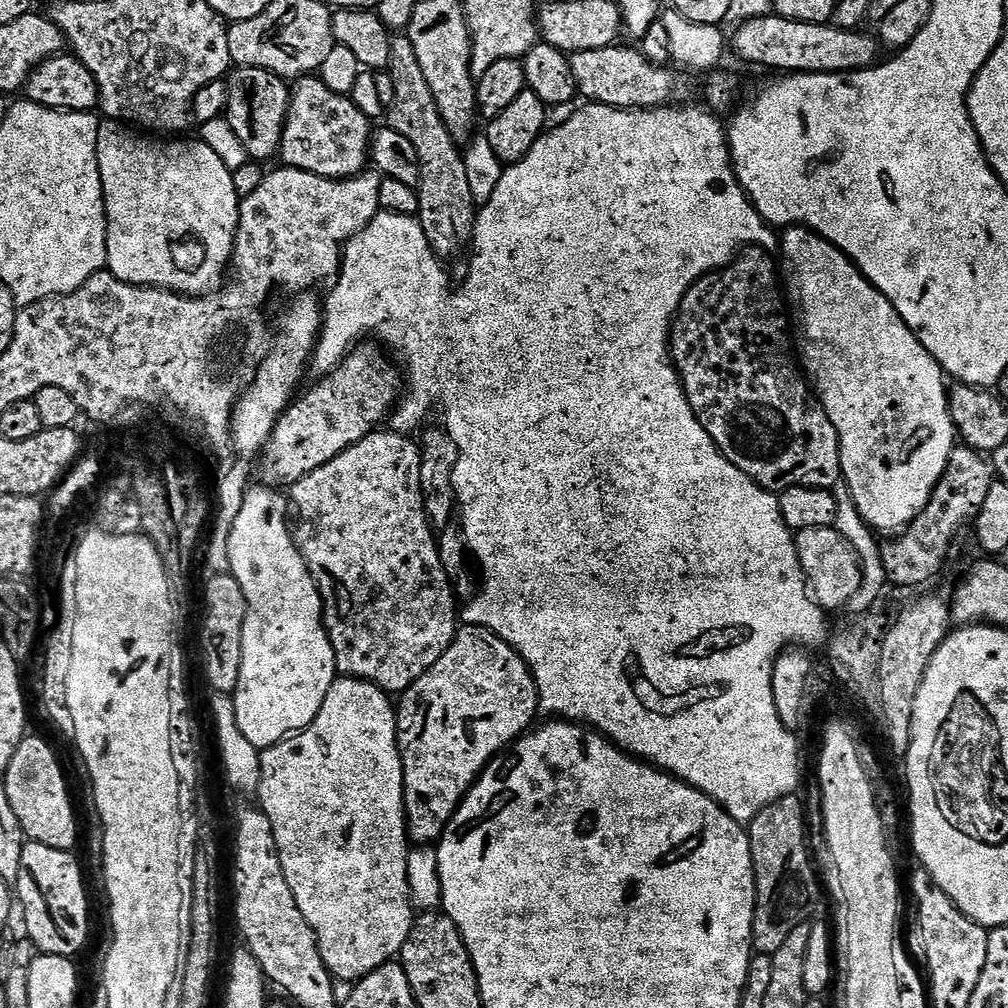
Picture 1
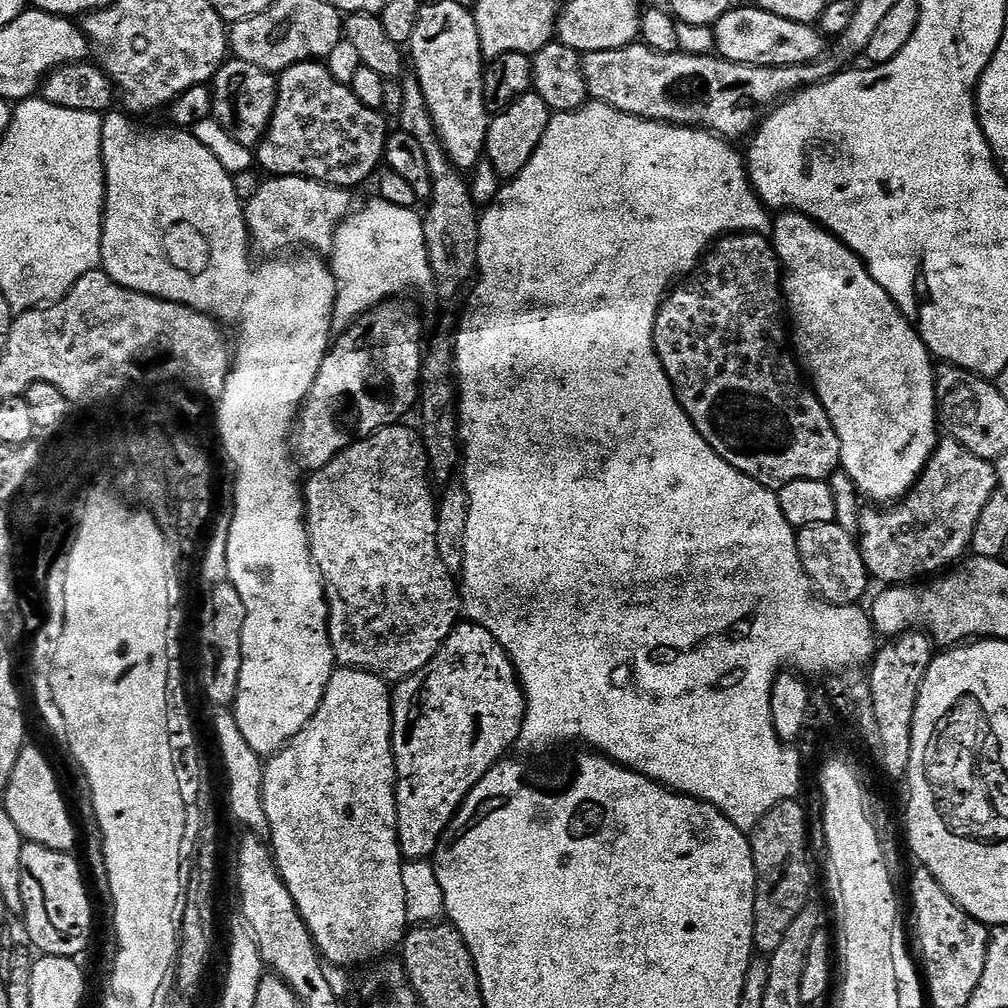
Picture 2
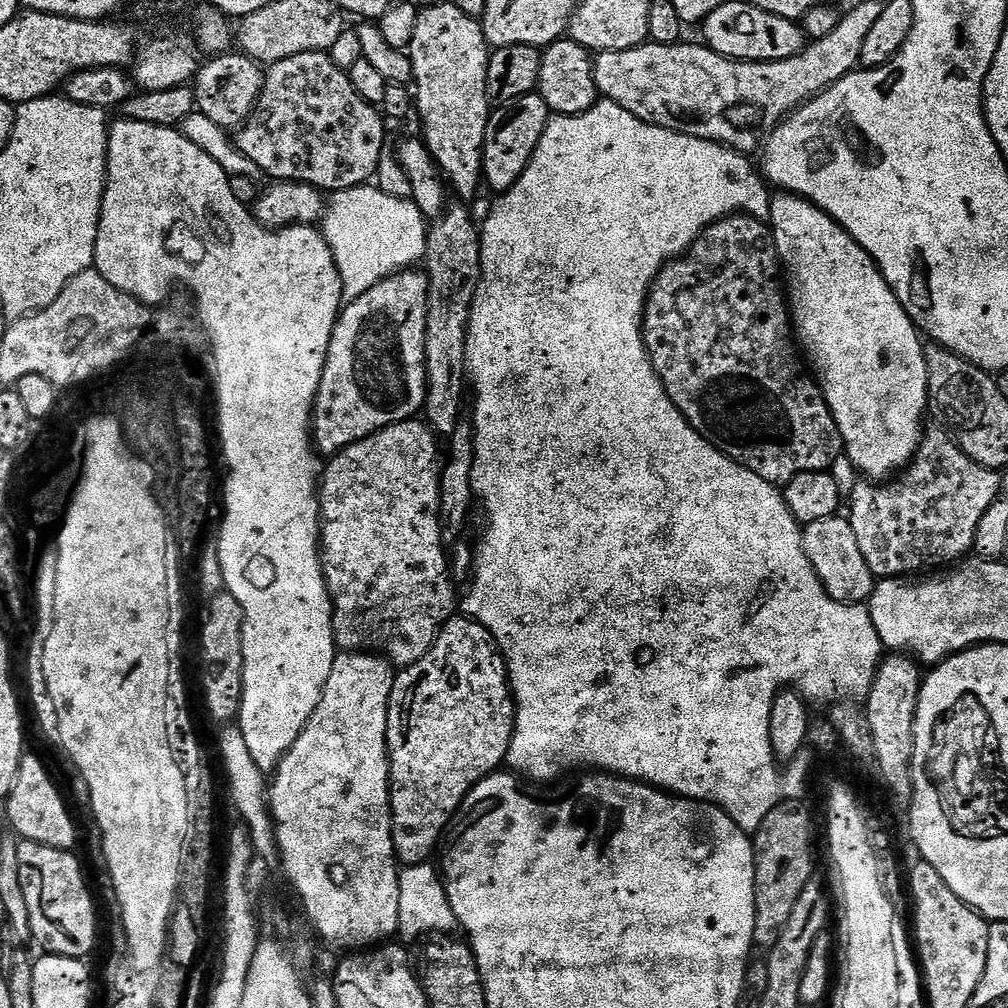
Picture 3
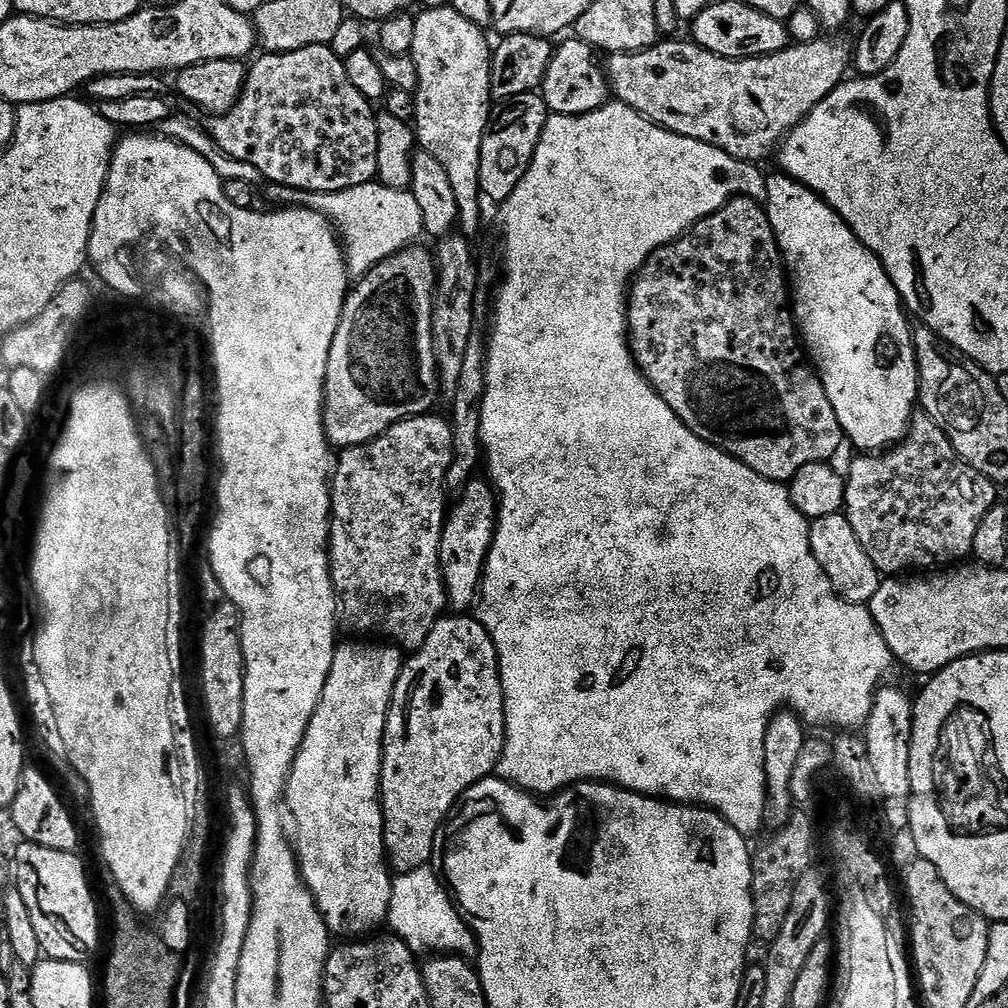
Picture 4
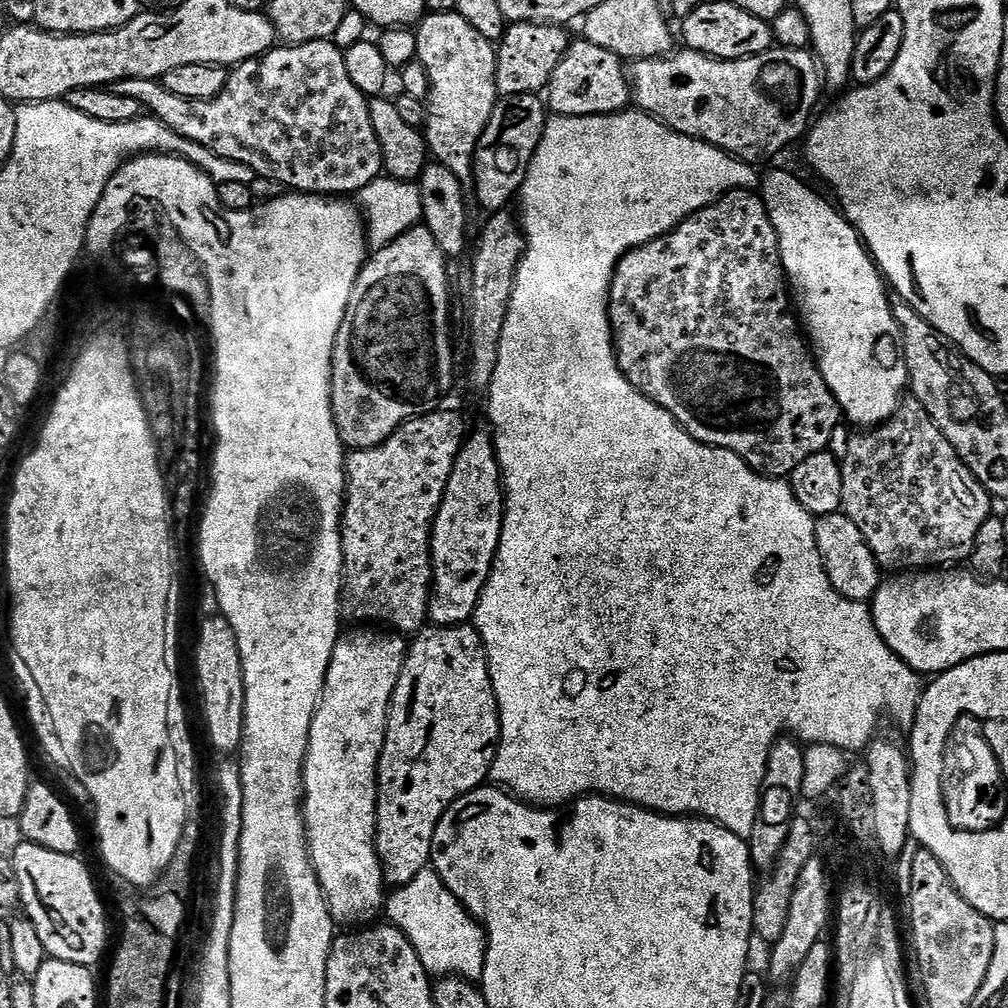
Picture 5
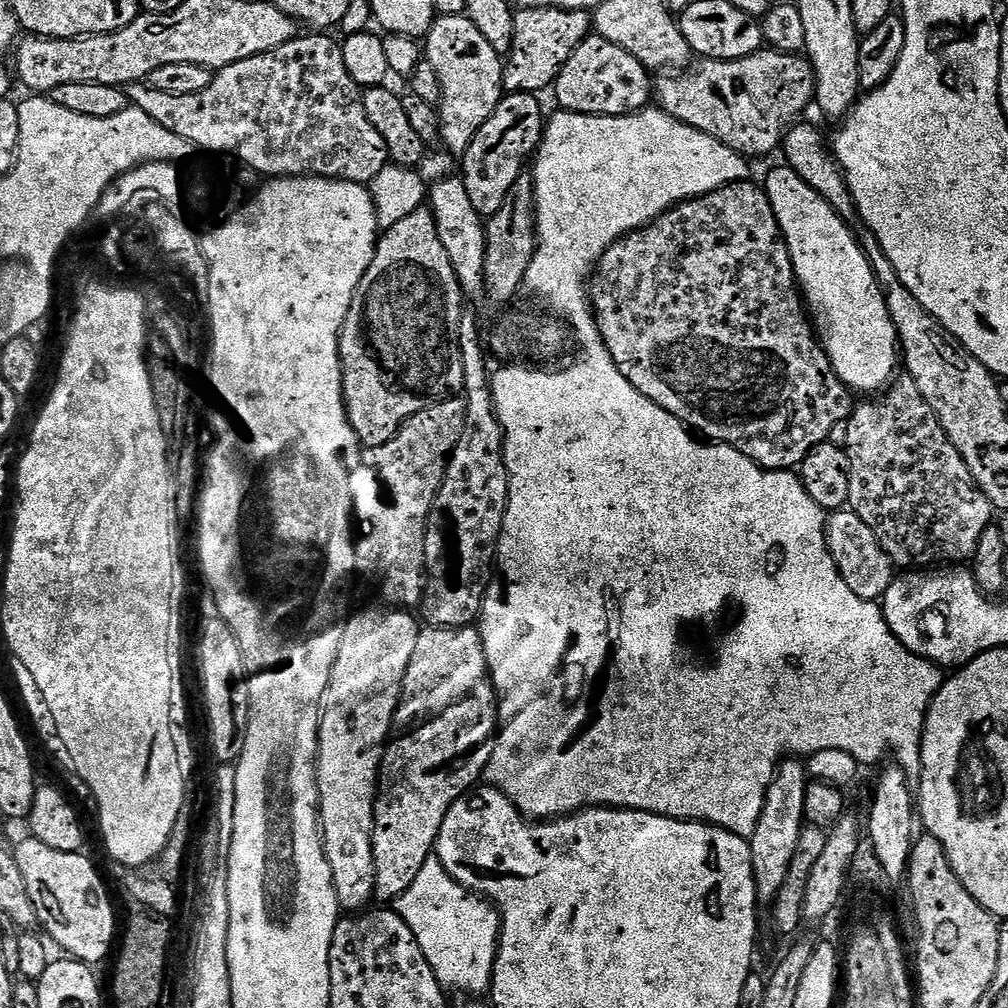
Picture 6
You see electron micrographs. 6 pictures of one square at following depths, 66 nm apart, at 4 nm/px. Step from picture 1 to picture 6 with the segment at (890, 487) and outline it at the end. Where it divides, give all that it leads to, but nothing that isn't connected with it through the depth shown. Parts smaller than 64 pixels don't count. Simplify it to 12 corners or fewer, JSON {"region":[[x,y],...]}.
{"region":[[792,168],[762,181],[824,352],[853,393],[902,353],[857,233]]}

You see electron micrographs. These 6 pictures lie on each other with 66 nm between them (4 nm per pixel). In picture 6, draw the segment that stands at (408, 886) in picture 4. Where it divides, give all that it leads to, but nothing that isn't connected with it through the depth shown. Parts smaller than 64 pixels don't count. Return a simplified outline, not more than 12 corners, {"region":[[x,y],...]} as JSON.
{"region":[[429,858],[394,901],[441,988],[491,989],[500,913]]}

